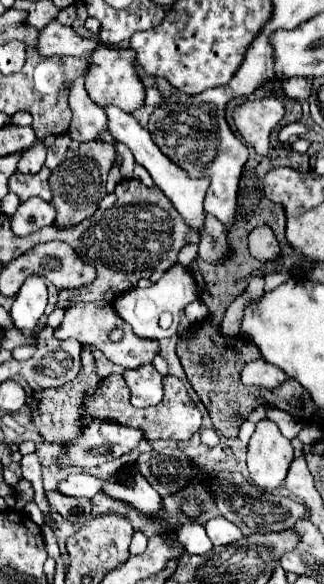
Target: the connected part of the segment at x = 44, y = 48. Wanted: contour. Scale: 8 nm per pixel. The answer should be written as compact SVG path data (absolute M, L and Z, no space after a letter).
M57 19L49 21L37 37L37 51L43 57L55 55L73 55L85 57L99 45L97 39L83 39L71 27L61 25Z

